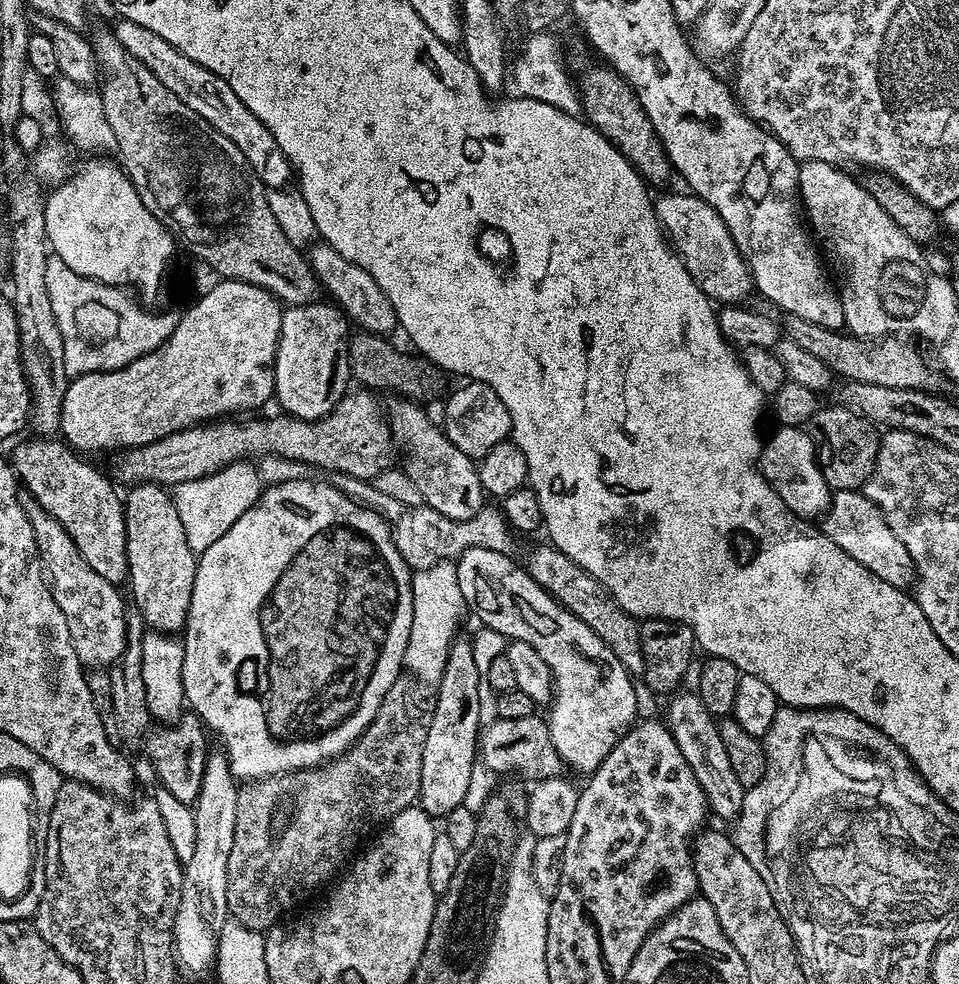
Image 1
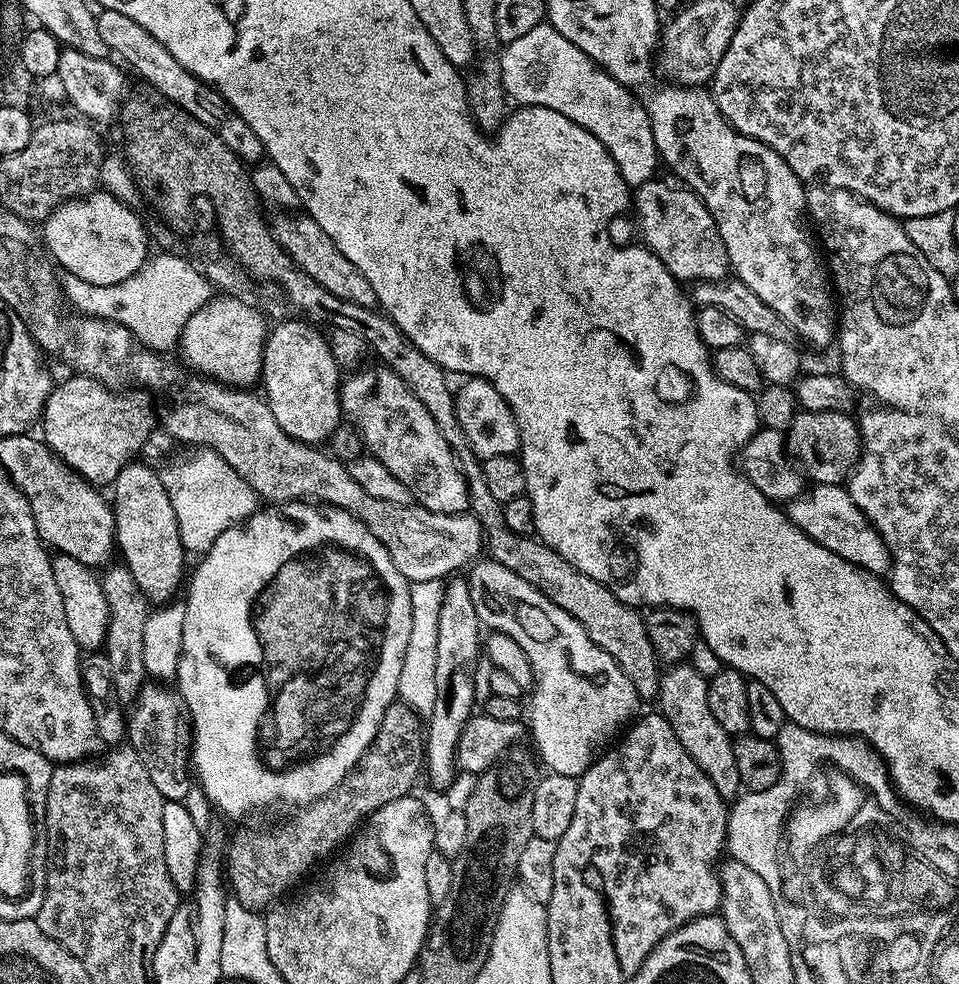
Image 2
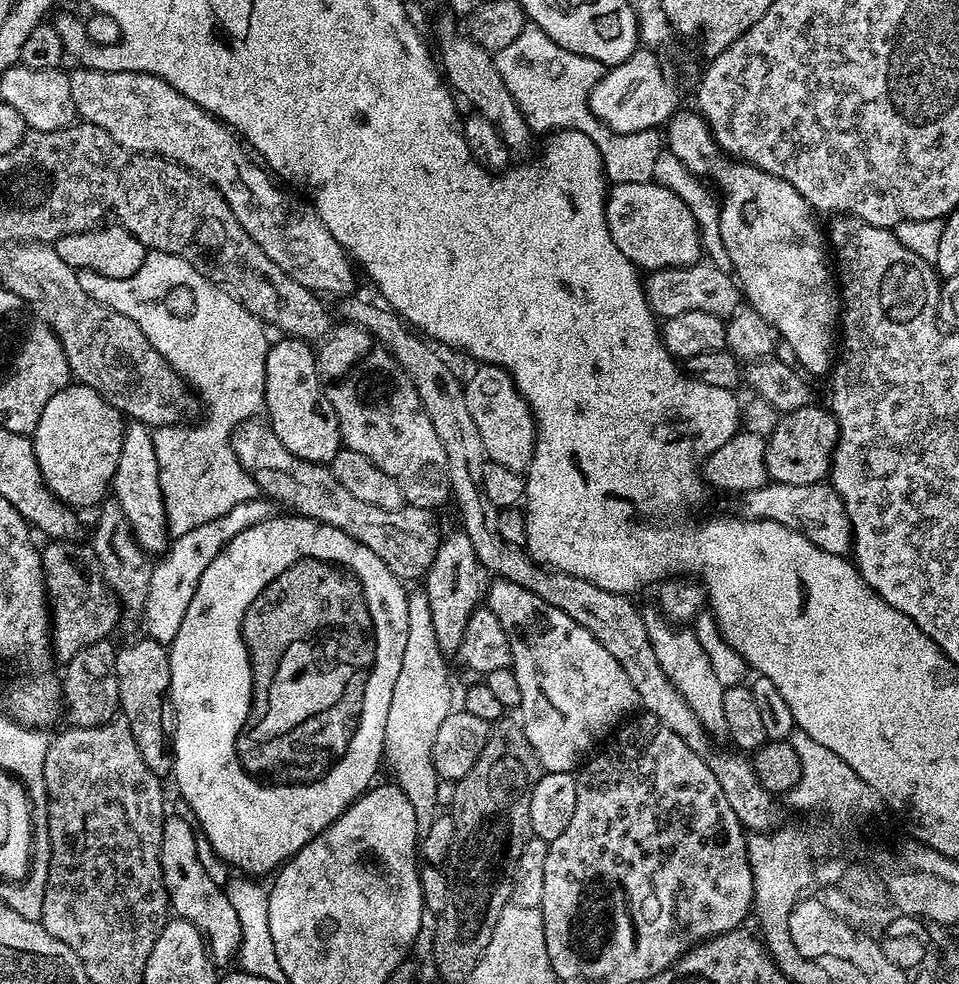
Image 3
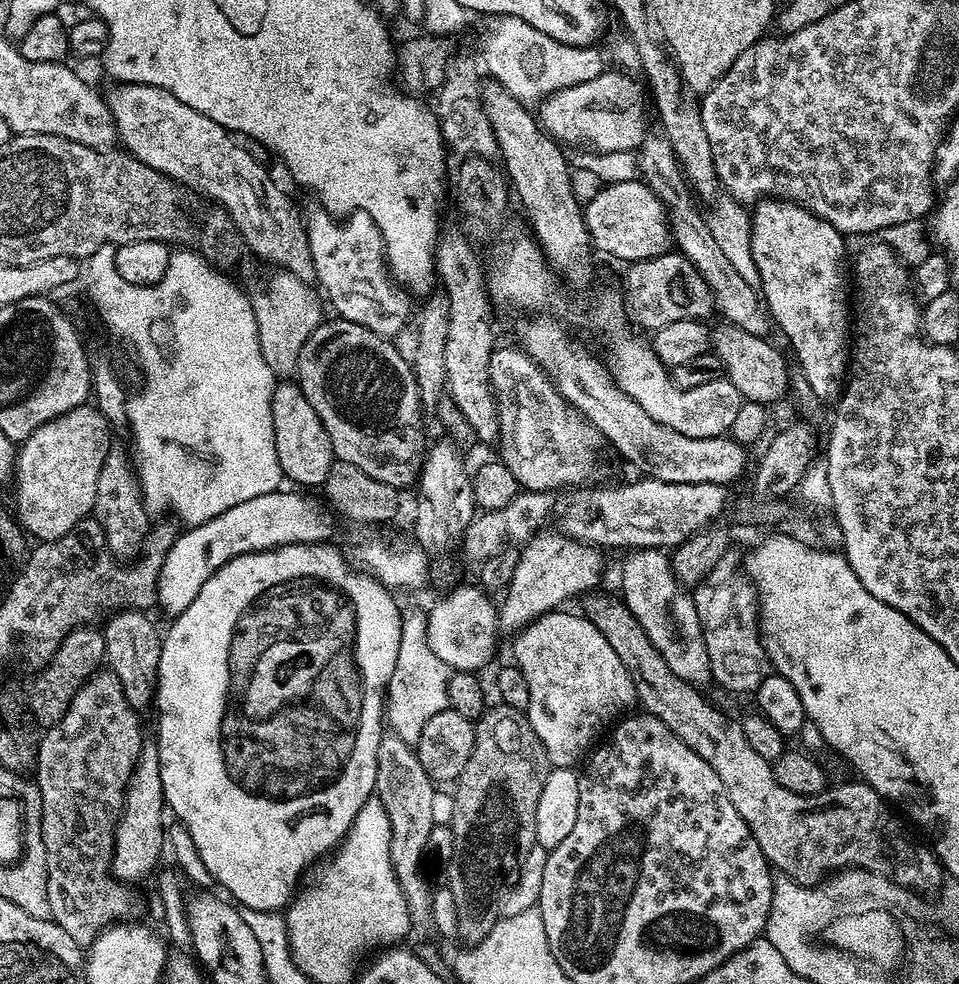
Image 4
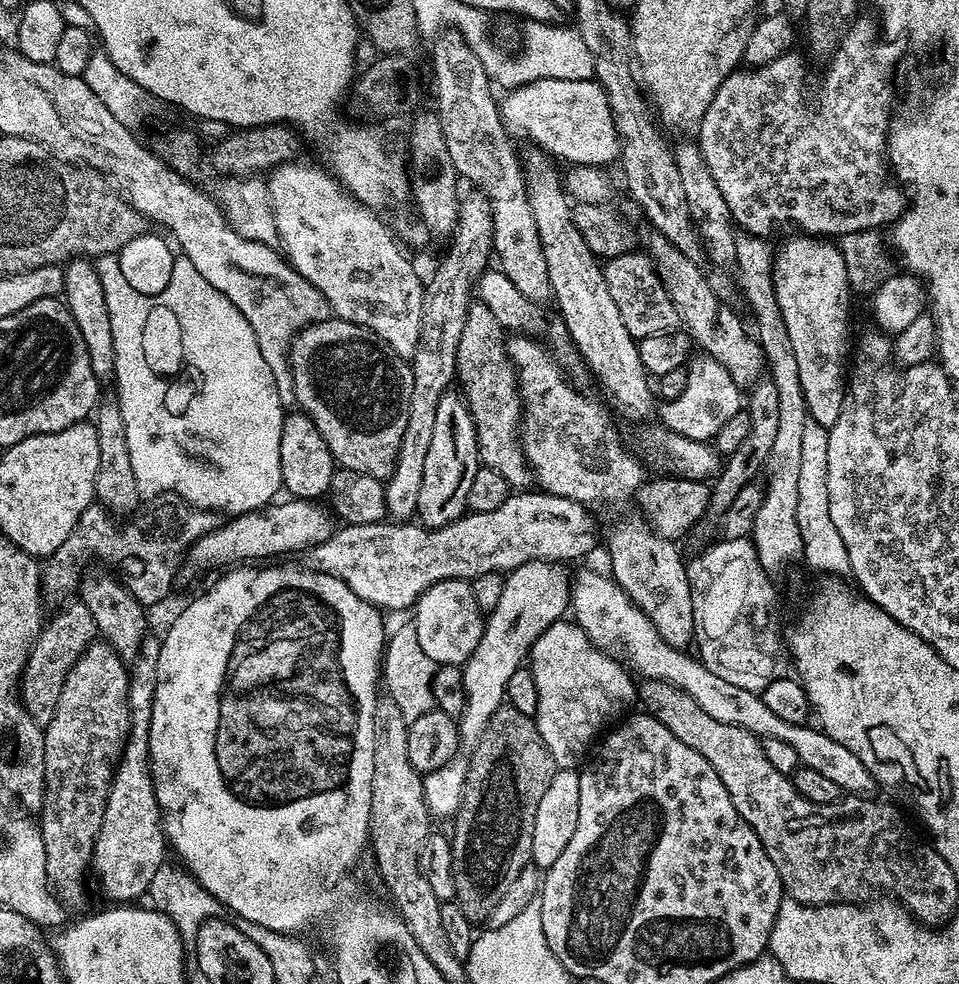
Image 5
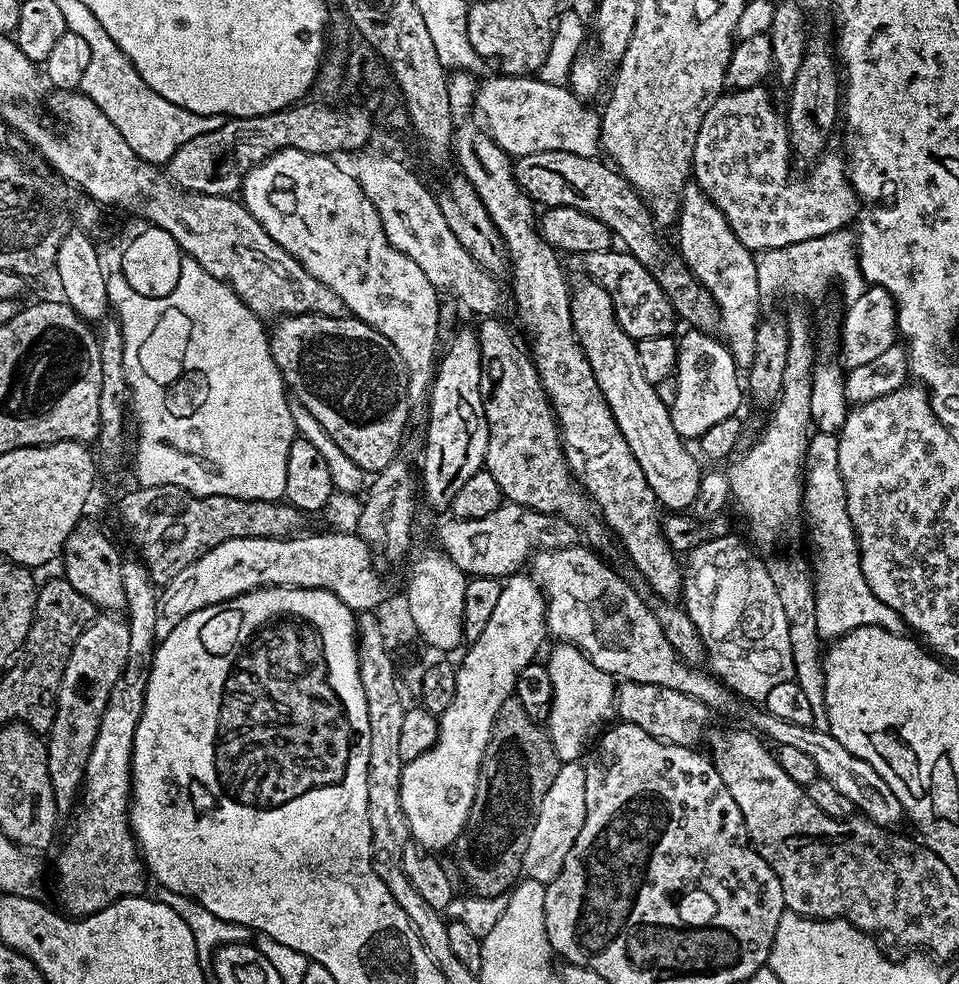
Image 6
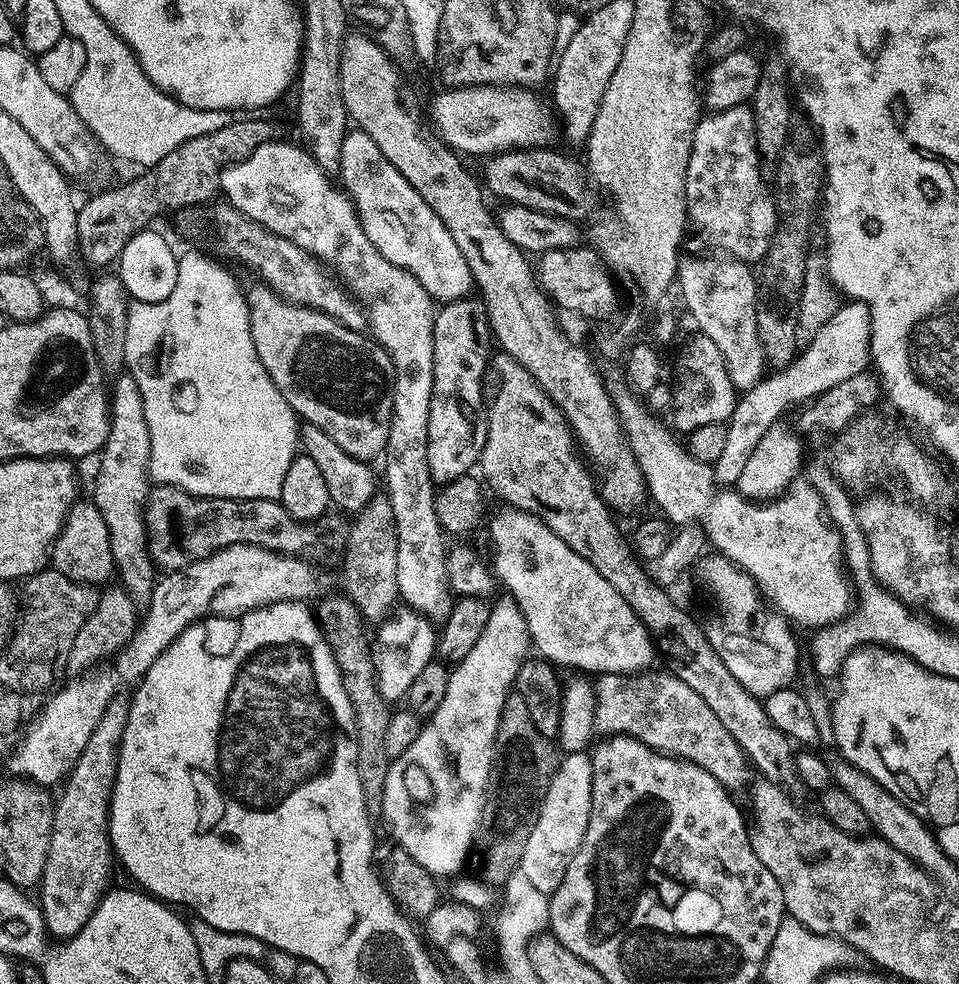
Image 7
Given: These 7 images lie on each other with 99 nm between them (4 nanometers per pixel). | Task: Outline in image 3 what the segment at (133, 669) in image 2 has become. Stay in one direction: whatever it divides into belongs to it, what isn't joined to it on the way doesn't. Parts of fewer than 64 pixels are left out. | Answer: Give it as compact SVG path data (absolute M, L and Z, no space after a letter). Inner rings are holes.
M108 498L99 505L100 517L96 520L96 533L90 539L92 553L98 558L98 566L102 578L110 586L110 590L120 600L123 612L123 631L132 632L138 628L137 617L143 613L150 593L151 574L154 567L149 553L140 549L130 526L126 522L126 514L122 514L119 502L115 498ZM136 616L136 620L134 617Z

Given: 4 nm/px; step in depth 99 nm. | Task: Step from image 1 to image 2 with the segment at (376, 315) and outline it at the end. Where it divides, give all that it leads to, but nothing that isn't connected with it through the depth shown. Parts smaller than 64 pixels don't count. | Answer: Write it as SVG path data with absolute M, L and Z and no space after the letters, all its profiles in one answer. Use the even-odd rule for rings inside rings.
M292 214L276 215L280 216L271 217L270 227L277 242L303 272L310 274L310 278L318 282L318 286L330 290L330 294L338 294L338 298L358 302L358 306L377 307L374 286L370 286L370 282L366 282L366 278L356 269L354 262L350 262L350 258L346 258L346 254L342 254L338 246L334 246L334 242L330 242L330 234L326 234L326 230L318 226L318 222L314 222L307 214L301 214L297 220Z

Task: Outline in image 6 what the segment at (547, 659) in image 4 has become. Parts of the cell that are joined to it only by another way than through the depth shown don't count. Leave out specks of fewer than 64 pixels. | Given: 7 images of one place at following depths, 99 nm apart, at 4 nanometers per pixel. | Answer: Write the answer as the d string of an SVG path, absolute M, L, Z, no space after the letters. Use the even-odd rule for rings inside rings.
M563 642L553 645L552 653L546 659L552 687L552 709L546 721L546 731L560 761L576 762L601 735L604 719L613 715L618 684L606 670L598 670L588 655L574 645Z

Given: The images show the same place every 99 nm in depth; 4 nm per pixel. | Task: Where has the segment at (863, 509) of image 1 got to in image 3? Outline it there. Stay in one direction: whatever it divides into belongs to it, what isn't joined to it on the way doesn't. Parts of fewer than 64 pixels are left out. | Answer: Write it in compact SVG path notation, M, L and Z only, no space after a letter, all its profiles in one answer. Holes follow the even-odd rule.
M769 482L758 490L750 490L739 497L739 515L750 520L769 520L778 522L790 530L800 532L818 550L826 550L826 554L847 557L853 551L852 527L846 514L846 506L831 483L806 484L790 486Z

